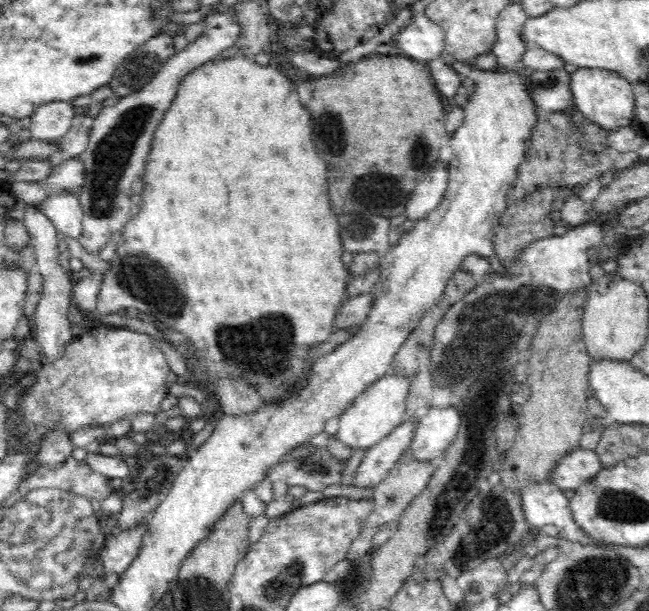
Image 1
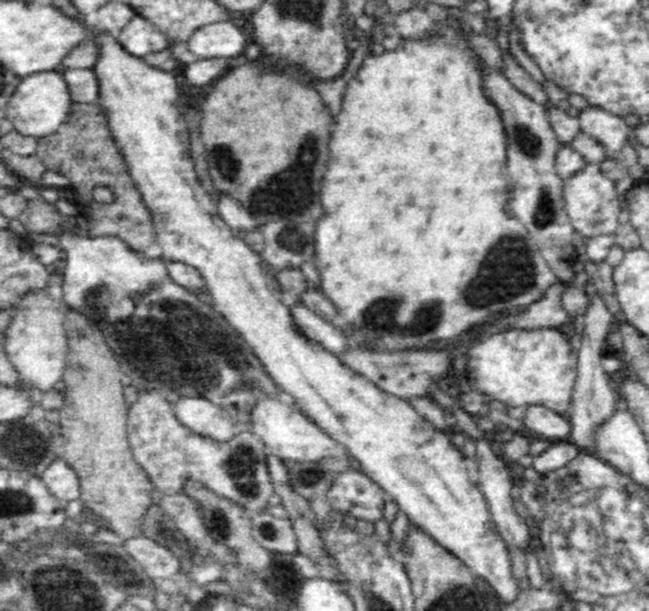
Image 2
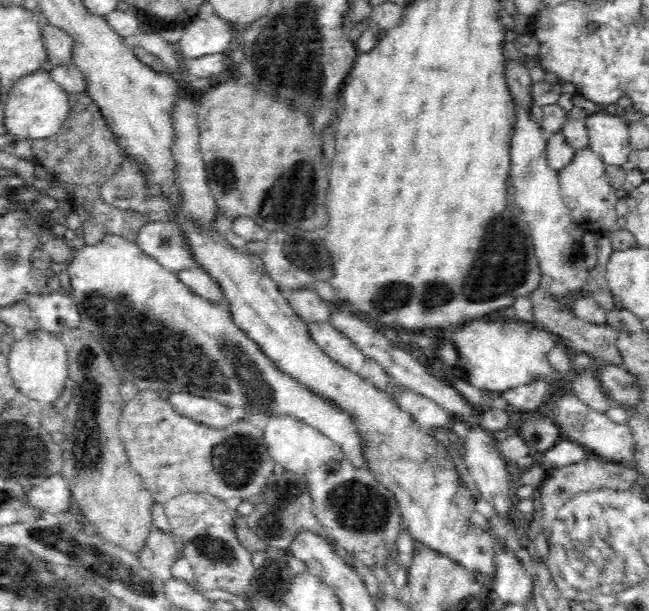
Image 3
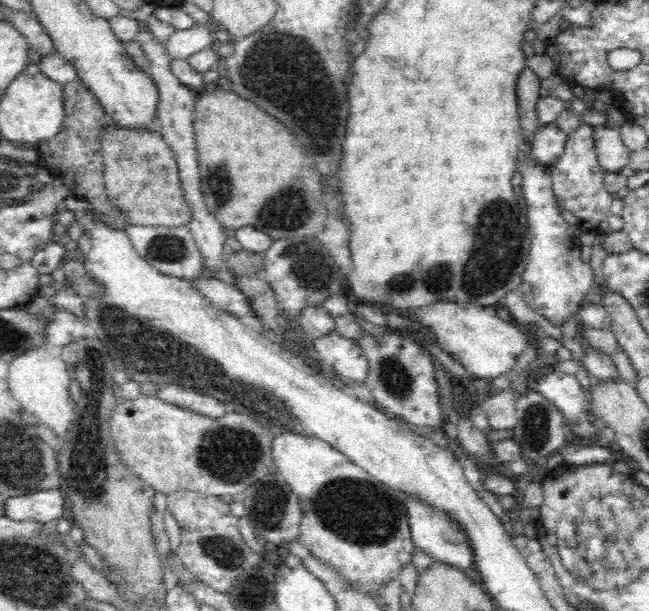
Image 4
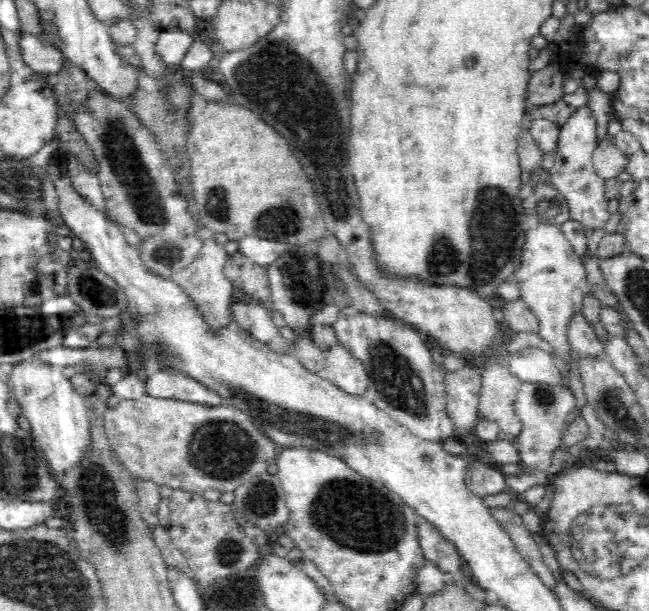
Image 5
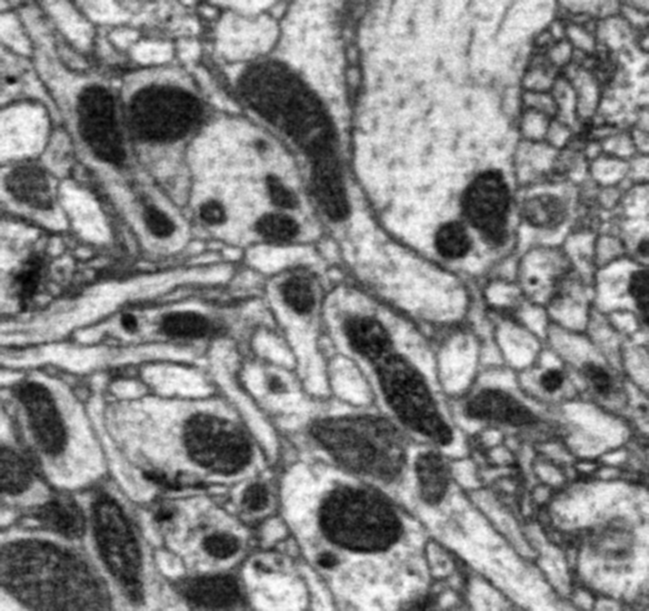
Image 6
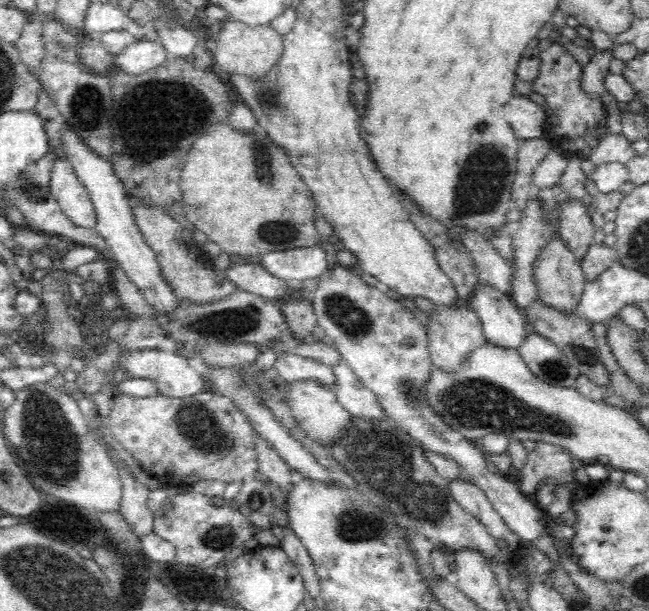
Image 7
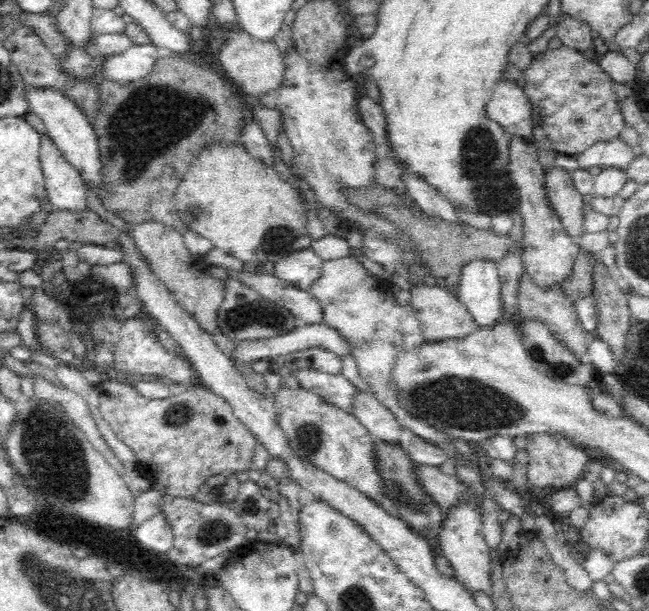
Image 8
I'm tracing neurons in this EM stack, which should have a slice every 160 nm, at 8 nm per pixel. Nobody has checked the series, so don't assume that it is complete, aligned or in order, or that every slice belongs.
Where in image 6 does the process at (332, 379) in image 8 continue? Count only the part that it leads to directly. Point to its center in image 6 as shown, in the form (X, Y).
(267, 346)

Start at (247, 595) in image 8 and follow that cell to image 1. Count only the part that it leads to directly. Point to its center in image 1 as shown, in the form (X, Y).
(312, 601)

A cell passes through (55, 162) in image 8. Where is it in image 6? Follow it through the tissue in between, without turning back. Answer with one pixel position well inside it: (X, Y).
(90, 223)

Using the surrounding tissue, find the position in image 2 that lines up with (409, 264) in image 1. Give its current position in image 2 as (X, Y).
(239, 264)

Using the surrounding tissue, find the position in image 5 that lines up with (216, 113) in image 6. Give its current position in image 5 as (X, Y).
(216, 113)

